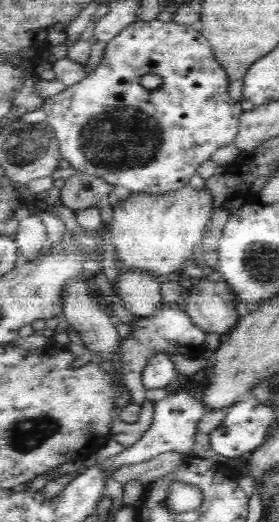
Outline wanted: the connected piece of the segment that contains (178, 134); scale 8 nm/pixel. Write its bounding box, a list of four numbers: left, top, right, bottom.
[42,19,242,191]

